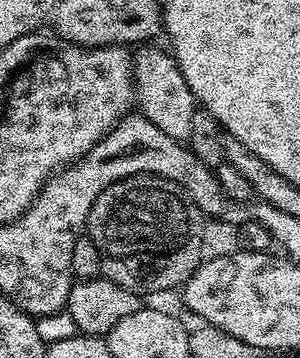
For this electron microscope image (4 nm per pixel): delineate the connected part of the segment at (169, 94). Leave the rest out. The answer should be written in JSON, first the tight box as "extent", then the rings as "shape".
{"extent":[132,45,196,140],"shape":[[[154,45],[139,46],[132,55],[132,78],[137,110],[148,121],[152,121],[156,129],[168,133],[168,137],[189,140],[192,133],[192,113],[196,110],[192,89],[188,89],[188,81],[184,81],[184,73],[180,73],[173,54],[150,46]]]}

